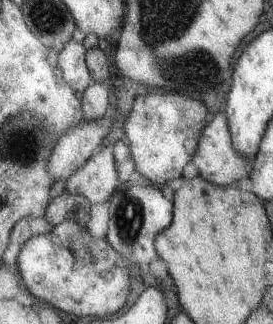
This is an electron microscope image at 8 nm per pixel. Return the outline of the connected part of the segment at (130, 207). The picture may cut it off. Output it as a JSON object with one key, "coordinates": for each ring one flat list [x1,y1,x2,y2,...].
{"coordinates":[[150,183,126,184,124,189,114,192,109,197,109,220,105,240,114,248,117,254,130,265,139,265,141,270,157,258,153,246,154,236,170,225,172,208,170,200,162,196,156,185]]}

